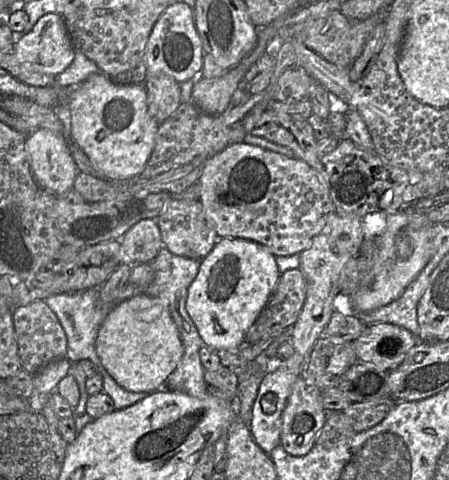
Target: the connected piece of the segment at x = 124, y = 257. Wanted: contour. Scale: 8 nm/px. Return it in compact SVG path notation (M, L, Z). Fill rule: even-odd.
M142 219L120 239L120 264L135 265L152 262L162 247L155 219Z

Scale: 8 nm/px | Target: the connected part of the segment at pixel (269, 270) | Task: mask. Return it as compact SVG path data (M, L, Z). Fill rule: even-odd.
M218 238L212 250L200 261L199 271L189 286L185 304L204 345L217 352L238 348L273 294L279 276L276 256L267 247L245 239Z

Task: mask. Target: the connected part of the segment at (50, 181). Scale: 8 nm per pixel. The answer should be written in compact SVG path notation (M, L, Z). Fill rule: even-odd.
M37 129L26 138L26 150L37 183L62 196L73 190L78 168L63 134Z

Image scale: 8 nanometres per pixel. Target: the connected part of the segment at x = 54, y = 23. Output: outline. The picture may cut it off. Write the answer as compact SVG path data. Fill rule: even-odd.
M48 13L20 38L13 53L34 71L56 76L72 63L75 51L62 16Z

